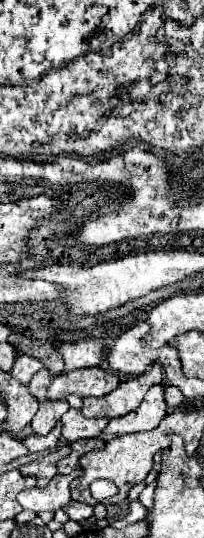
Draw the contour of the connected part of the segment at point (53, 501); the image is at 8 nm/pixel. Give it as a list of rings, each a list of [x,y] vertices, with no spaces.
[[[74,470],[66,476],[56,474],[56,478],[46,486],[46,488],[34,488],[34,490],[24,490],[24,494],[18,494],[18,502],[24,510],[32,512],[56,512],[62,510],[64,506],[70,504],[70,482],[78,478],[82,470]]]

